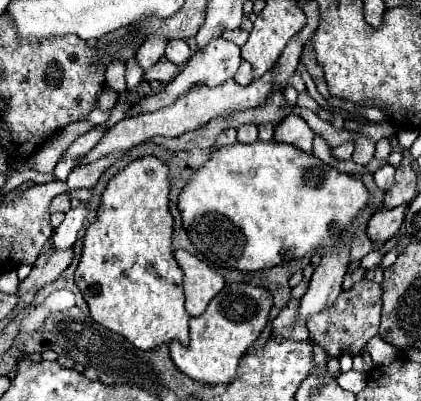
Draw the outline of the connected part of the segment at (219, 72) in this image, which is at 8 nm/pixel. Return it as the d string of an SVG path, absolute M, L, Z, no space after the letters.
M216 37L212 39L204 49L198 49L190 59L188 63L184 65L184 69L178 73L178 77L174 81L170 81L160 93L154 93L154 95L148 95L148 97L142 97L138 103L132 105L132 115L142 115L142 113L150 113L150 111L158 111L170 103L174 103L180 95L184 95L192 85L198 85L198 83L204 83L208 87L216 87L228 79L234 77L234 73L238 71L238 65L240 65L240 49L232 43L232 41L226 41L222 37Z

